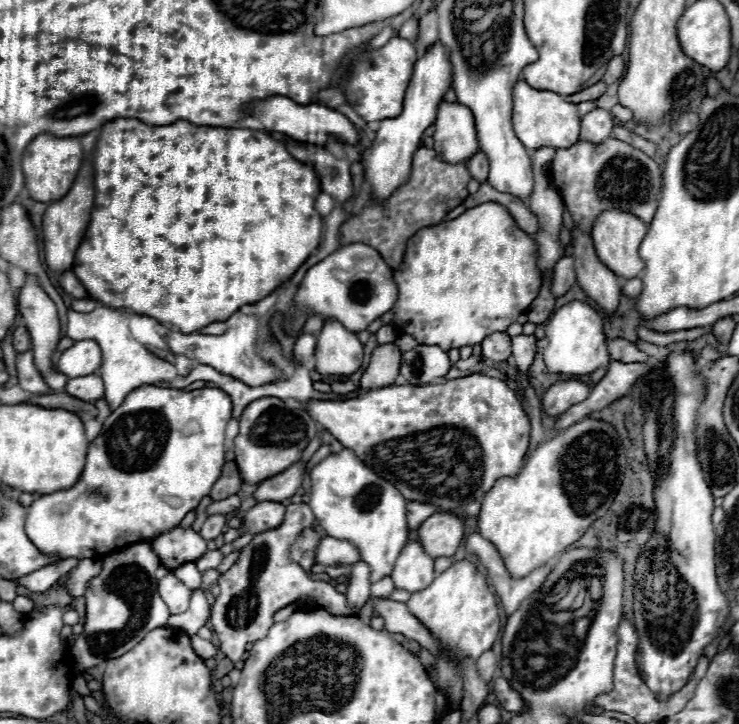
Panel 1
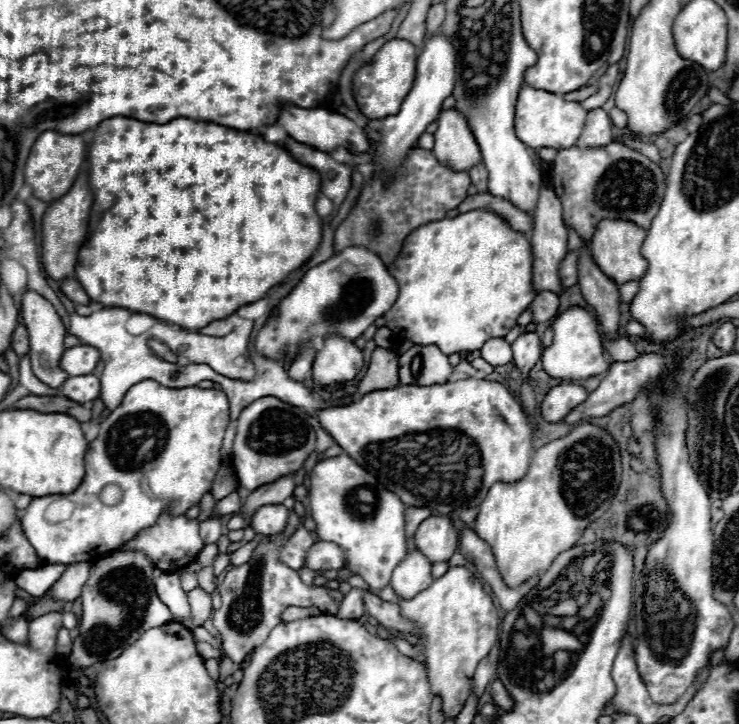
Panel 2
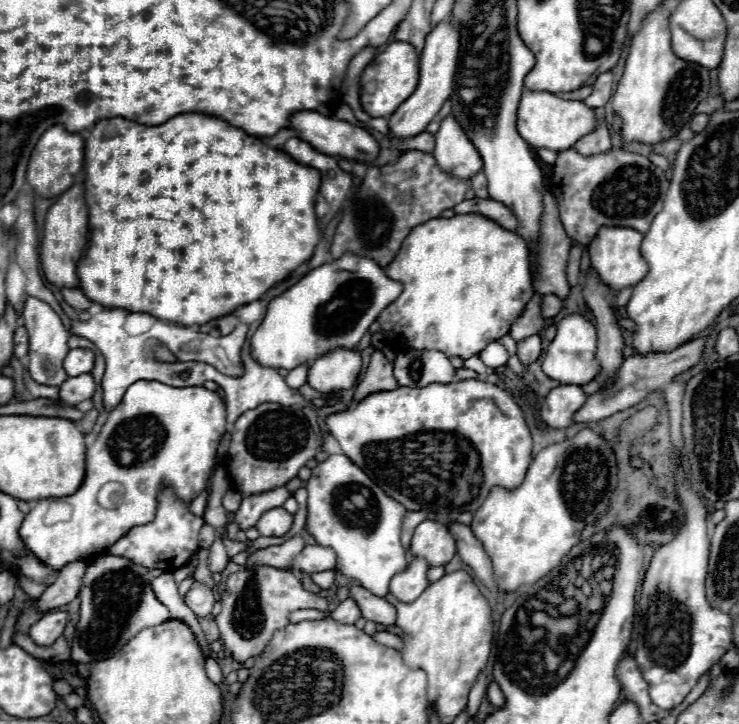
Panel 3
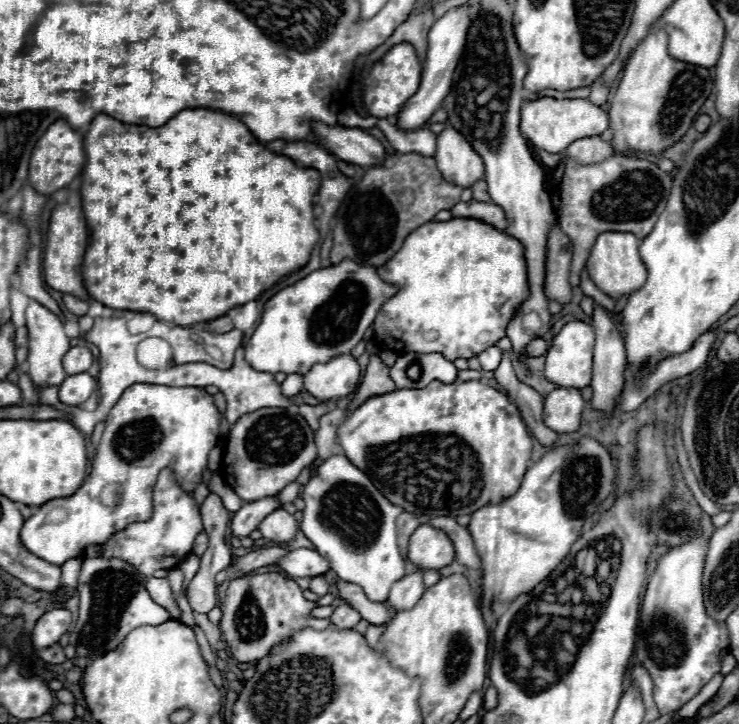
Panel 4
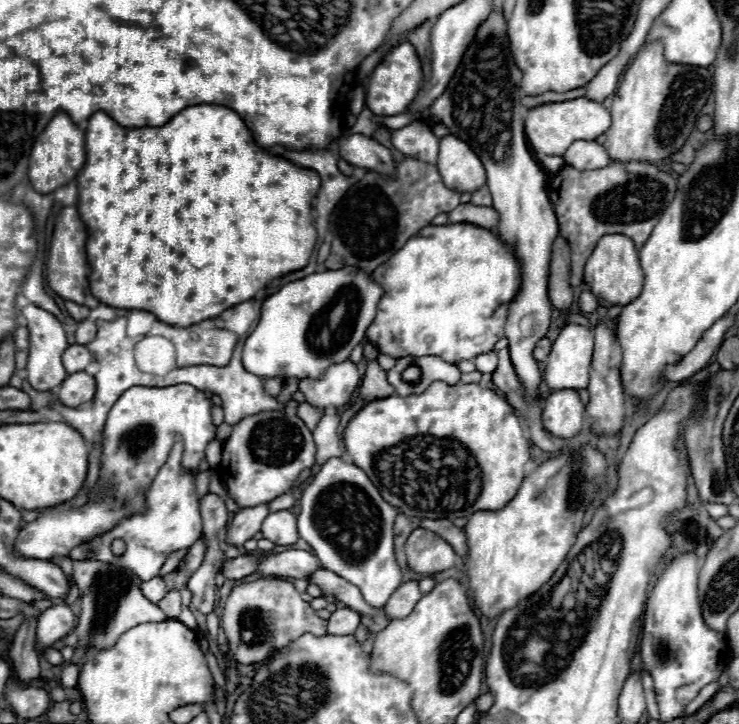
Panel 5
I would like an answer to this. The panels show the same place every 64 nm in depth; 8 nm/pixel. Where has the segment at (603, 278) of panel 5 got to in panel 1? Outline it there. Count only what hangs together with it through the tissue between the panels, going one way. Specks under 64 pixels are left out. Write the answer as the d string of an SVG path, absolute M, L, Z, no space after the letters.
M616 208L600 212L596 222L592 228L592 238L594 238L594 248L598 250L598 256L602 258L602 262L606 262L606 266L610 266L610 270L614 270L614 274L622 278L636 278L644 270L644 262L638 256L638 248L646 236L648 224L644 224L638 216Z

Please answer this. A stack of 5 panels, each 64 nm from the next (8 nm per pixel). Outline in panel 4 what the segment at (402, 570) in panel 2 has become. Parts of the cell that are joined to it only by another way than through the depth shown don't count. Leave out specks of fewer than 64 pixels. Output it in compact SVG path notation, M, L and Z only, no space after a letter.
M416 568L416 572L402 576L400 580L396 580L390 588L390 596L388 596L388 604L394 610L410 610L410 606L414 606L414 602L418 602L418 598L422 598L424 594L424 582L422 582L422 568Z

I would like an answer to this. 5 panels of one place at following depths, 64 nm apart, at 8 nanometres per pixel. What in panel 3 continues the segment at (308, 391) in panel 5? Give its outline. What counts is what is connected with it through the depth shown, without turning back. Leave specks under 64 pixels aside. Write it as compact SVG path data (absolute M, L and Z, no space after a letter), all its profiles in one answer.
M334 348L314 360L308 370L308 384L324 394L334 390L348 390L354 386L360 368L360 352L350 348Z

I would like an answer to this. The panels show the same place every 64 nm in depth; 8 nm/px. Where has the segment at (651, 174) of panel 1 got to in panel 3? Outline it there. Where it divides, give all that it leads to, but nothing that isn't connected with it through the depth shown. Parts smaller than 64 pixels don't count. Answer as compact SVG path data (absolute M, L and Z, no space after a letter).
M568 148L558 152L550 190L558 198L564 230L570 238L578 240L578 246L570 250L566 264L568 284L576 286L582 250L592 242L598 226L630 226L646 234L646 230L650 230L650 222L662 210L668 178L664 170L654 166L646 156L626 152L624 148L610 148L608 152L594 156L582 156L574 148Z

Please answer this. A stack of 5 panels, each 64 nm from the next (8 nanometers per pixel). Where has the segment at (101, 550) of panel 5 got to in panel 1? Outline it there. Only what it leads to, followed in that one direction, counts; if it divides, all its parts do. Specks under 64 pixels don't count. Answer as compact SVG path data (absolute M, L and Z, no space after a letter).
M176 526L174 530L170 530L166 534L154 536L146 542L154 546L162 566L166 566L170 570L178 568L180 564L200 560L208 550L206 540L198 532L194 532L192 528L182 530L180 526Z

